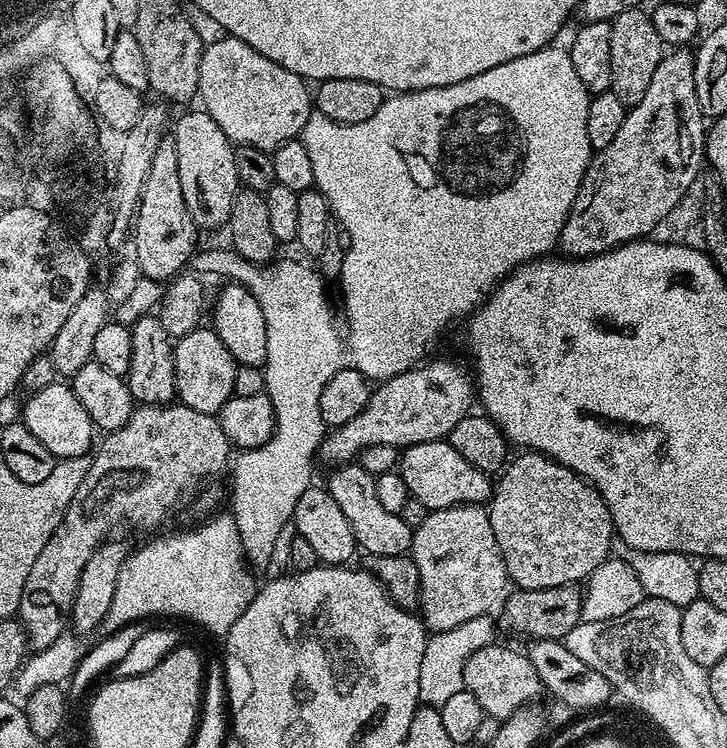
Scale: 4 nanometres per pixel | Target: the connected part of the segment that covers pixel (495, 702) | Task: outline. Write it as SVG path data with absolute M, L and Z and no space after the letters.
M500 642L487 643L484 648L470 654L465 664L464 687L467 692L478 698L485 716L493 716L501 722L513 716L520 708L529 707L542 685L535 673L534 666L523 651L503 648Z

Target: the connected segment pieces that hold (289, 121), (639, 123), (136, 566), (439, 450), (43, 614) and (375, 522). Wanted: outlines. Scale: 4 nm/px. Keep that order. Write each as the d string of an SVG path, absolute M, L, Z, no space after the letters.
M230 35L205 47L200 63L198 96L201 101L204 99L203 111L208 112L218 126L222 126L233 145L249 144L265 150L275 150L287 140L297 139L314 114L314 96L304 77L286 70L286 66L278 66L278 62L270 62L266 54L258 54L258 50Z
M688 50L669 51L654 70L640 104L625 111L618 135L610 141L610 146L599 149L588 164L578 194L568 211L568 221L560 231L559 251L568 258L597 256L617 248L619 244L647 237L651 228L689 195L688 187L695 182L700 167L705 167L705 135L706 117L698 106L698 90L694 90L693 53Z
M231 514L220 515L205 519L205 524L189 532L176 532L144 544L124 559L110 610L102 621L105 633L116 632L136 621L147 621L148 616L185 616L208 632L228 633L255 598L258 583L244 558L234 518Z
M447 439L435 440L434 442L418 442L417 444L411 444L409 448L403 449L400 452L398 471L402 482L406 482L409 496L418 498L418 502L422 502L422 506L426 506L429 510L453 508L459 504L484 506L492 499L493 477L487 472L478 470L470 462L466 462L466 458L462 458L462 454L458 454L458 450L454 450L454 446L450 446Z
M179 402L133 407L130 422L107 433L103 439L95 449L86 478L82 478L82 486L78 486L74 498L70 498L70 506L66 506L62 522L58 522L54 534L50 534L50 542L42 546L42 554L38 554L34 566L30 566L30 574L26 574L26 586L18 619L26 630L29 645L36 652L46 650L46 646L53 644L59 636L65 635L76 603L76 591L80 585L82 570L86 562L90 562L97 548L111 537L108 535L119 524L136 520L140 528L158 527L199 480L206 479L211 472L216 476L222 475L223 472L225 475L234 456L234 445L228 440L215 415L190 410L190 406Z
M359 462L341 464L331 469L326 487L334 502L342 509L342 514L354 530L354 538L368 556L403 556L412 547L413 529L402 522L400 513L385 510L376 497L376 477L362 470Z

